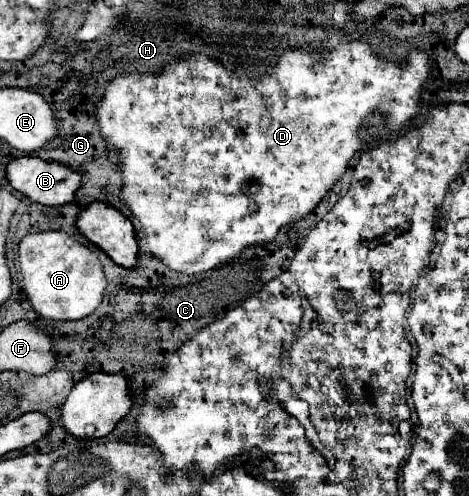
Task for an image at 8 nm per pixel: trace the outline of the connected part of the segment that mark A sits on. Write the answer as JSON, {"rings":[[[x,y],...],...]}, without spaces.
{"rings":[[[43,231],[23,237],[19,243],[19,267],[23,289],[33,309],[55,321],[77,321],[89,317],[105,293],[105,275],[97,255],[65,231]]]}

